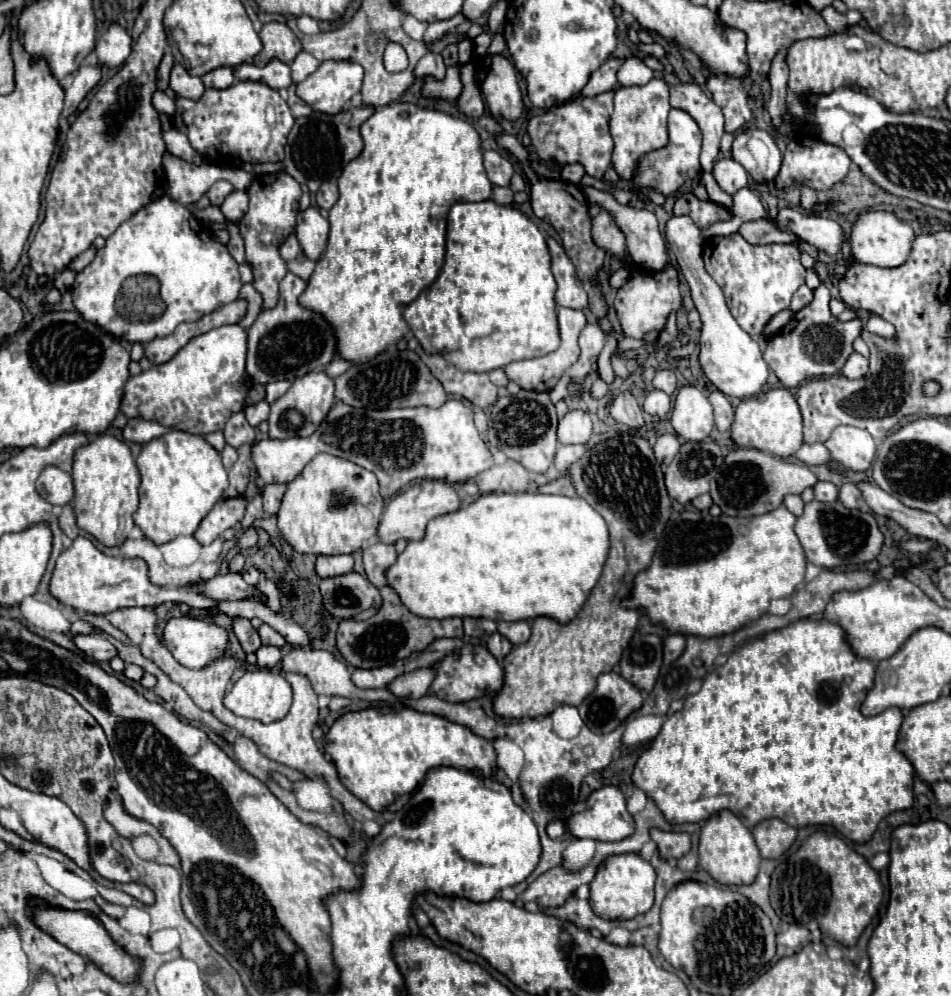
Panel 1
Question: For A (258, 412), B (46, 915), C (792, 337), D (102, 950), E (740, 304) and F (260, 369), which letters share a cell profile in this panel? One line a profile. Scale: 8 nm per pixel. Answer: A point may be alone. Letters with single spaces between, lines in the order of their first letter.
A
B D
C
E
F

